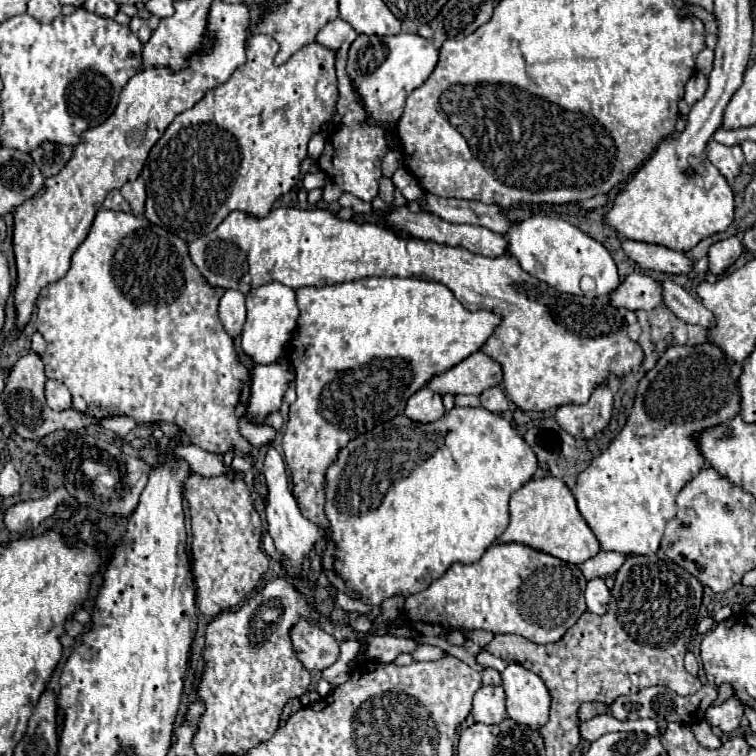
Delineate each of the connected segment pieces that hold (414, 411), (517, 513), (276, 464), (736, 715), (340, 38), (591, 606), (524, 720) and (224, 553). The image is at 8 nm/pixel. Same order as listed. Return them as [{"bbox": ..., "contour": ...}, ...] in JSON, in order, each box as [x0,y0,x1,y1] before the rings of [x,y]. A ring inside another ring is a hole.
[{"bbox":[403,387,445,423],"contour":[[[427,387],[411,395],[403,411],[405,417],[409,417],[411,421],[419,421],[419,423],[437,421],[443,417],[443,413],[445,413],[445,407],[441,403],[441,395],[431,393]]]},{"bbox":[495,477,599,565],"contour":[[[557,477],[531,479],[511,495],[509,527],[495,543],[521,543],[535,551],[549,553],[565,563],[579,565],[599,553],[599,541],[579,515],[573,493]]]},{"bbox":[263,447,323,575],"contour":[[[271,447],[263,459],[263,477],[265,477],[265,487],[267,487],[267,495],[265,495],[265,513],[267,513],[267,531],[275,541],[275,547],[285,555],[283,559],[283,567],[287,569],[289,575],[297,575],[309,549],[317,543],[317,539],[323,535],[321,529],[307,521],[301,511],[299,505],[289,489],[289,481],[287,481],[287,471],[285,471],[285,461],[283,457]]]},{"bbox":[705,697,743,733],"contour":[[[737,697],[727,699],[719,707],[709,707],[707,713],[705,713],[707,723],[713,725],[713,727],[719,727],[725,733],[735,731],[739,727],[739,723],[741,723],[741,717],[743,717],[743,705],[741,705],[741,701]]]},{"bbox":[317,19,357,51],"contour":[[[335,19],[335,21],[329,21],[319,33],[317,33],[317,43],[321,43],[323,47],[327,49],[333,49],[333,51],[339,51],[343,45],[345,45],[345,51],[349,49],[349,45],[357,39],[357,33],[355,29],[345,23],[343,19]]]},{"bbox":[585,579,611,615],"contour":[[[593,579],[587,583],[585,589],[585,599],[587,599],[587,609],[595,615],[605,615],[607,613],[607,605],[611,599],[611,593],[605,585],[603,579]]]},{"bbox":[501,663,549,729],"contour":[[[509,663],[501,673],[507,695],[507,715],[531,729],[541,729],[549,719],[549,691],[545,683],[519,663]]]},{"bbox":[185,475,269,615],"contour":[[[191,475],[185,483],[185,497],[191,515],[191,555],[197,585],[197,605],[205,615],[219,615],[243,601],[269,569],[269,559],[261,549],[261,517],[255,509],[253,489],[243,477],[199,477]]]}]

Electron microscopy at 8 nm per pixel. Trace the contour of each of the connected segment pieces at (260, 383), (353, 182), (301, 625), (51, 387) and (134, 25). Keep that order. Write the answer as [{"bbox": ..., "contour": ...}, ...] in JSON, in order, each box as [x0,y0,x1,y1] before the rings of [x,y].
[{"bbox":[247,363,293,423],"contour":[[[289,363],[283,365],[257,365],[251,377],[251,401],[247,419],[251,423],[263,421],[265,415],[279,409],[287,383],[293,379]]]},{"bbox":[319,55,389,203],"contour":[[[337,55],[335,59],[335,71],[337,71],[337,89],[339,89],[339,99],[337,99],[337,113],[341,115],[341,125],[339,129],[327,139],[325,151],[319,159],[321,171],[327,173],[327,177],[345,193],[355,195],[357,199],[371,203],[373,197],[379,191],[379,181],[381,181],[381,159],[387,155],[389,145],[385,139],[385,127],[381,125],[369,125],[367,121],[367,111],[363,107],[363,99],[353,87],[351,77],[347,75],[347,57]]]},{"bbox":[291,621,339,671],"contour":[[[299,621],[291,629],[291,641],[299,661],[309,671],[323,671],[339,657],[339,643],[313,623]]]},{"bbox":[47,381,71,411],"contour":[[[47,381],[47,397],[49,397],[49,407],[53,411],[67,411],[71,409],[71,391],[61,383],[61,381]]]},{"bbox":[129,17,151,43],"contour":[[[133,17],[131,23],[129,23],[129,29],[133,31],[133,35],[135,35],[141,43],[147,43],[149,37],[151,37],[151,29],[149,29],[147,21],[141,19],[141,17]]]}]

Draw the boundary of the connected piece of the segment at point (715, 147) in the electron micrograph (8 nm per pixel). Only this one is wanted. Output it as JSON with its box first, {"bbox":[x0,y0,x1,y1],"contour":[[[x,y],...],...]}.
{"bbox":[707,141,745,183],"contour":[[[717,141],[707,143],[707,157],[729,183],[733,183],[733,179],[741,173],[741,167],[745,163],[745,157],[743,157],[743,151],[739,145],[727,147]]]}

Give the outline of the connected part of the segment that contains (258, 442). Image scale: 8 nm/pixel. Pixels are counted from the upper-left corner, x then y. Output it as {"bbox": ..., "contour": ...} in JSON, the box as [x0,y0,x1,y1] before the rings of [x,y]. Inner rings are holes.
{"bbox":[239,417,275,447],"contour":[[[245,417],[239,421],[239,433],[245,437],[253,447],[267,445],[275,439],[275,431],[271,427],[261,427],[261,425],[251,425]]]}

